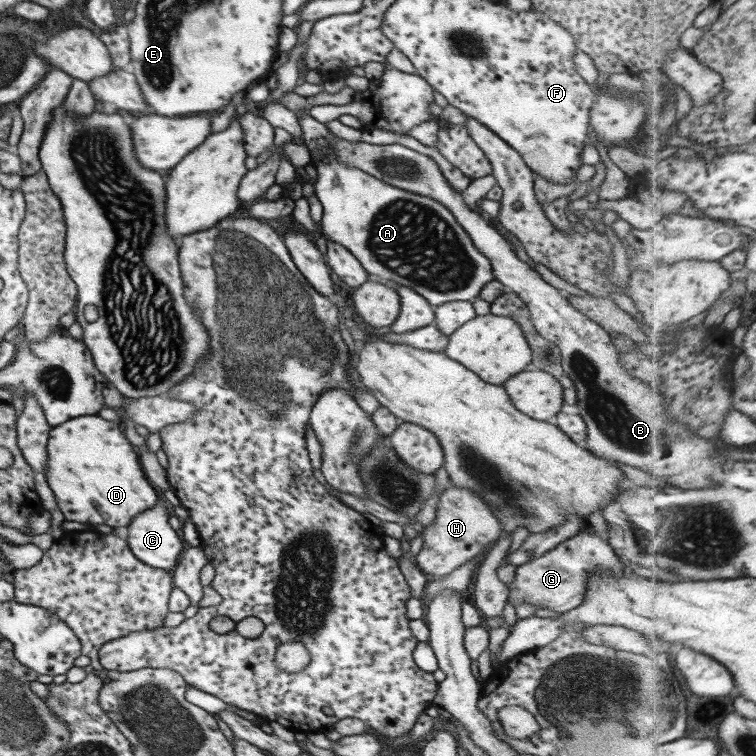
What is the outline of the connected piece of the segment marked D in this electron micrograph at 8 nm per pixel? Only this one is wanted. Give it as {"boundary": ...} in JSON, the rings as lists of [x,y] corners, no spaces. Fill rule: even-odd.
{"boundary":[[[100,415],[71,418],[51,427],[44,476],[64,520],[91,528],[100,524],[115,529],[130,525],[138,514],[156,505],[156,489],[146,478],[132,444],[120,430],[123,430],[121,422],[108,421]]]}

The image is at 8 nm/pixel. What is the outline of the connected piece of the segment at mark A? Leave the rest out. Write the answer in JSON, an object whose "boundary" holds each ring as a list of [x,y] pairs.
{"boundary":[[[310,114],[301,116],[299,123],[303,142],[311,154],[311,163],[317,170],[315,195],[323,206],[323,217],[318,223],[318,229],[322,238],[326,238],[326,243],[334,242],[344,246],[354,254],[369,275],[374,274],[380,280],[407,286],[421,294],[432,306],[452,301],[473,301],[485,284],[495,279],[490,261],[474,247],[468,233],[443,204],[429,196],[395,187],[358,167],[349,167],[334,158],[332,148],[330,155],[321,159],[321,150],[333,142],[334,134],[326,127],[326,123],[319,122]]]}

